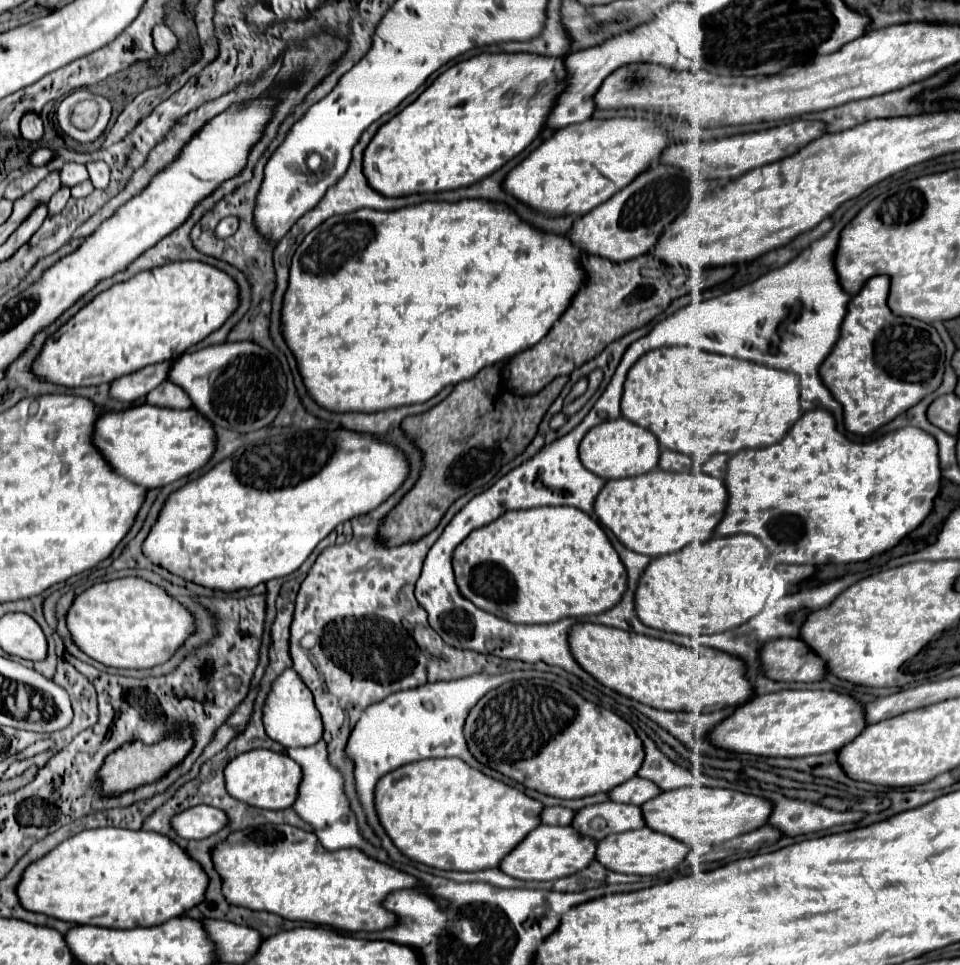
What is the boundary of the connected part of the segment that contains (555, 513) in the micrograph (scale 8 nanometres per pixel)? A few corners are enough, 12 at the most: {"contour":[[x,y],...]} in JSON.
{"contour":[[568,506],[506,512],[454,550],[456,584],[514,624],[602,614],[628,588]]}

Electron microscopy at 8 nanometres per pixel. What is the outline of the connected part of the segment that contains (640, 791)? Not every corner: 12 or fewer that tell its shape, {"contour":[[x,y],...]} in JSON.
{"contour":[[634,776],[610,800],[642,806],[660,794],[652,782]]}

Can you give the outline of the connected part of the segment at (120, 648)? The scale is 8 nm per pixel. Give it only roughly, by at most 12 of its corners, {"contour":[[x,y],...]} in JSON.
{"contour":[[162,586],[82,592],[68,630],[90,658],[146,670],[196,632]]}

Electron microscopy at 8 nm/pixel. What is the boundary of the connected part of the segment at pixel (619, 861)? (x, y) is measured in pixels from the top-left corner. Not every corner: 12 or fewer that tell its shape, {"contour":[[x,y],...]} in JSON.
{"contour":[[652,828],[610,834],[596,860],[612,872],[654,876],[692,846]]}

